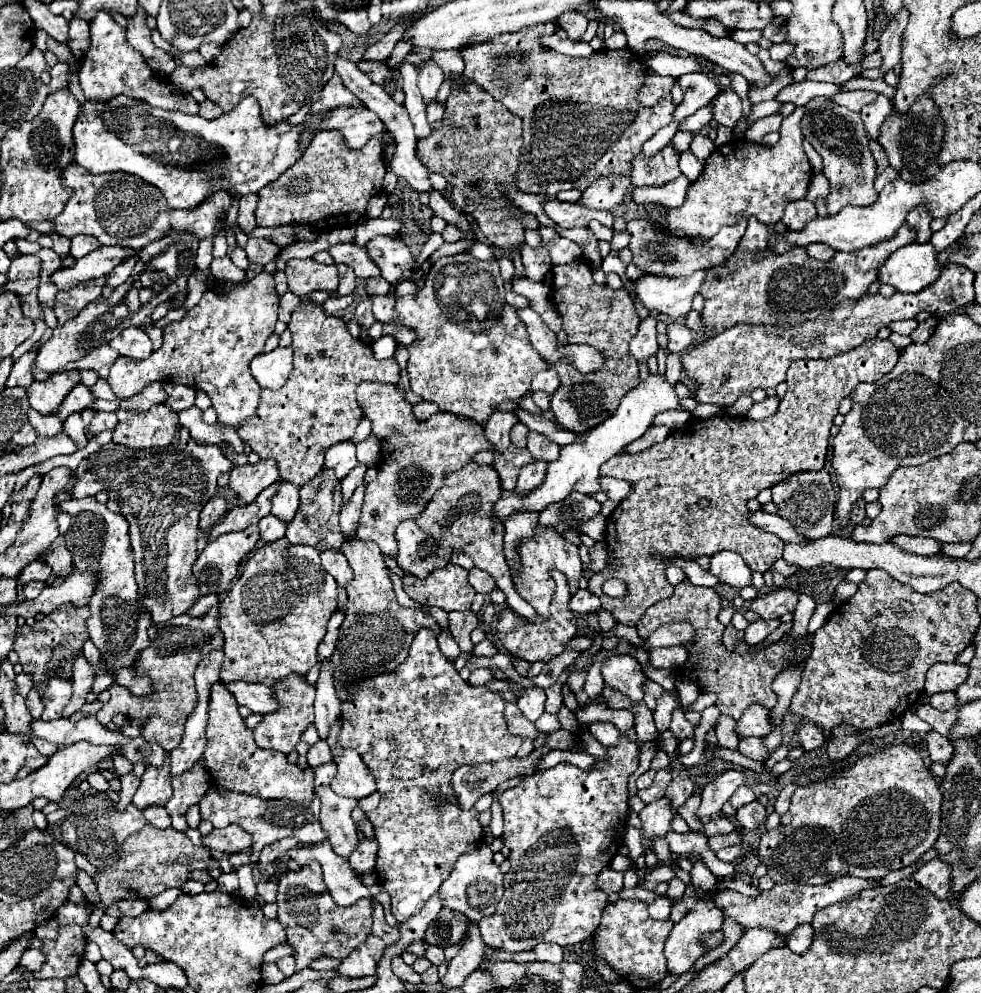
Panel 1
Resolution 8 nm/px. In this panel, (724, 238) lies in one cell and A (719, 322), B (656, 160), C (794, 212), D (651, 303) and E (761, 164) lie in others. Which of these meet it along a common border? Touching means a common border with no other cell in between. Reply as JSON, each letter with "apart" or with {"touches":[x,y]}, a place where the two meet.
{"A":{"touches":[736,246]},"B":"apart","C":"apart","D":{"touches":[678,277]},"E":{"touches":[705,239]}}

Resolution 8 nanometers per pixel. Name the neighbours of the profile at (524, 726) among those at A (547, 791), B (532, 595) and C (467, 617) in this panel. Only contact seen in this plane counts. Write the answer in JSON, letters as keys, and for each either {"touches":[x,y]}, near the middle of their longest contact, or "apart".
{"A":"apart","B":"apart","C":"apart"}

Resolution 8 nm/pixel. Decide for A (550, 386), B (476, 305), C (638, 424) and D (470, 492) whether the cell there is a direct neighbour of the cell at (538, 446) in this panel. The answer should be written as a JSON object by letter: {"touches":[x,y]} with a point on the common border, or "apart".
{"A":"apart","B":"apart","C":{"touches":[557,457]},"D":"apart"}

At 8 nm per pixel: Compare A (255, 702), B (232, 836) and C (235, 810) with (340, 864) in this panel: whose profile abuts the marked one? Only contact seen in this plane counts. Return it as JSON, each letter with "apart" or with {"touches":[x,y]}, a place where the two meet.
{"A":"apart","B":"apart","C":{"touches":[318,842]}}

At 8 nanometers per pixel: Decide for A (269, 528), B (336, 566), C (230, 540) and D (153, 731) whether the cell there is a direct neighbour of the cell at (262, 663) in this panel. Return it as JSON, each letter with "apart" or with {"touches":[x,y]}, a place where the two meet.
{"A":{"touches":[276,540]},"B":{"touches":[326,570]},"C":{"touches":[227,591]},"D":{"touches":[220,628]}}

